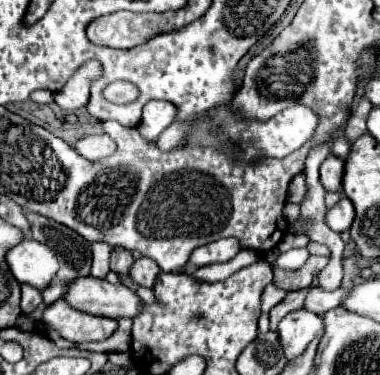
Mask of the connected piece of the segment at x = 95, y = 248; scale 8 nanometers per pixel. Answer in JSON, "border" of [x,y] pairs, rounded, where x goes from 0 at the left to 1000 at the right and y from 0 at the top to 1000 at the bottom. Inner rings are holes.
{"border":[[[279,645],[242,651],[242,736],[274,741],[289,725],[289,677],[300,656],[284,656]]]}

